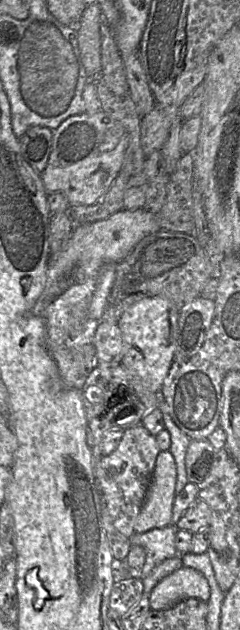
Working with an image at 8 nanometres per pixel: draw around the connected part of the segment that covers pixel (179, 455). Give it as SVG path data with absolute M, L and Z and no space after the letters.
M163 399L160 400L158 407L163 413L164 427L170 433L171 444L168 450L172 453L176 464L175 495L177 495L189 482L186 475L185 455L191 439L175 424Z

